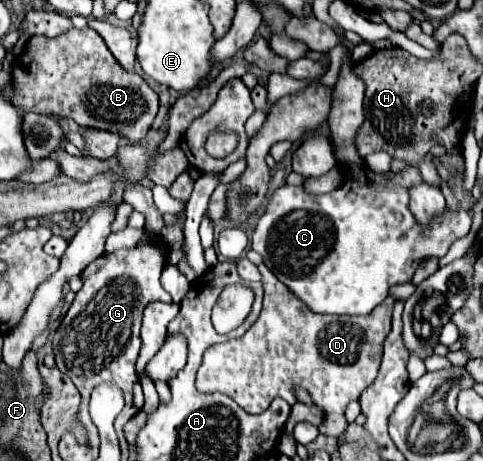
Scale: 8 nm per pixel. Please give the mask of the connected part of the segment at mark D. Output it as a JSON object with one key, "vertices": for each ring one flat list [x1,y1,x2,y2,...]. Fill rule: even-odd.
{"vertices":[[260,269,260,273,262,273,262,285,264,285,264,303,262,303,260,317,240,339,232,339,206,349,202,365,196,375,196,387,200,391,208,391,208,393,218,391,228,395,248,413,266,411,276,397,282,397,288,401,288,389,300,387,306,393,310,393,312,403,324,415,320,423,320,433,338,437,348,427,348,419,344,417,346,405,350,401,358,401,360,393,364,393,364,389,368,389,368,385,372,385,372,381,376,379,376,373,382,361,382,343,390,333,392,307,396,299,388,295,372,313,362,317,316,315,308,311,300,301,296,301,296,297,288,293,288,289,280,285,280,281,268,269]]}

